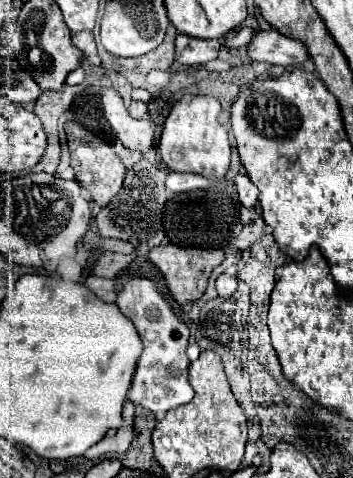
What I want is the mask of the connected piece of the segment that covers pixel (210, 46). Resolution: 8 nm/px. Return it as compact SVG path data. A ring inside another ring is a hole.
M178 35L174 61L186 67L192 67L192 65L200 65L206 61L218 59L218 51L220 51L218 39L196 39L188 35Z

